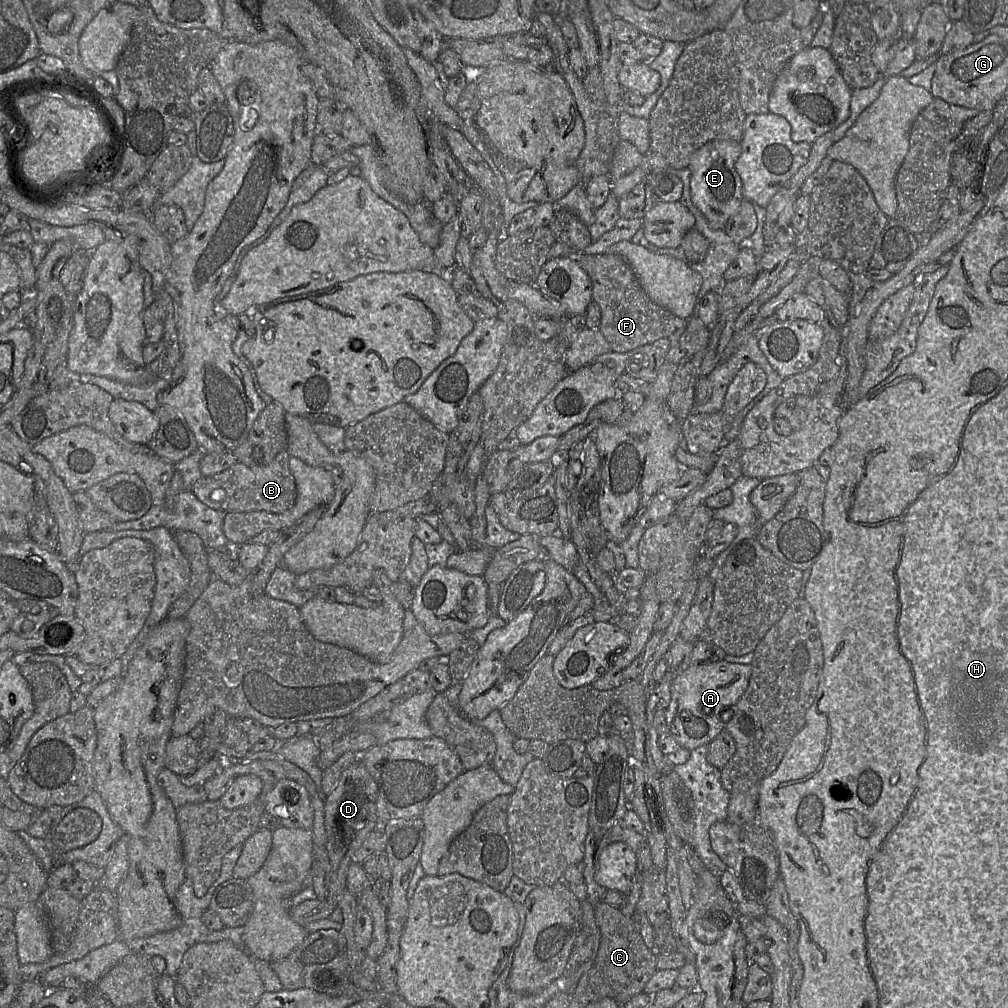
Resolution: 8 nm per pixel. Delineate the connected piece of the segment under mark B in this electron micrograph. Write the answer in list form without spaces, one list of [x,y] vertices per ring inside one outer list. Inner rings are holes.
[[[280,451],[274,460],[260,467],[249,467],[236,462],[225,470],[210,476],[201,476],[191,487],[191,492],[205,505],[225,512],[268,511],[280,514],[290,509],[296,499],[296,485],[289,469],[289,453]],[[221,488],[225,497],[221,501],[213,501],[210,497],[214,489]]]

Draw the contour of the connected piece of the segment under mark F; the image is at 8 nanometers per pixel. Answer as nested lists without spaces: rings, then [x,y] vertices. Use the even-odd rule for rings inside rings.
[[[582,252],[573,259],[577,260],[591,280],[592,301],[599,305],[601,311],[599,330],[613,351],[628,353],[660,338],[672,338],[677,342],[677,337],[685,329],[687,320],[652,302],[624,258],[607,252],[595,255]]]

